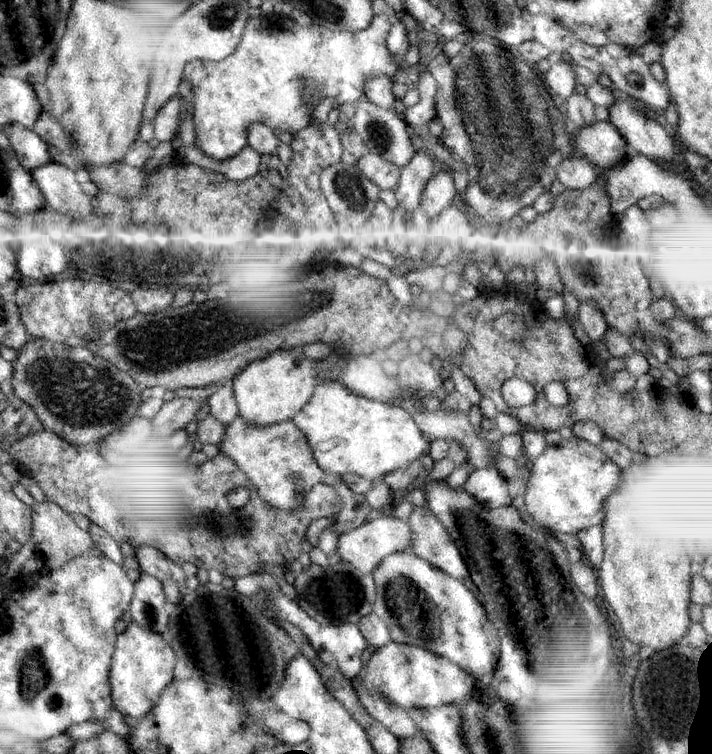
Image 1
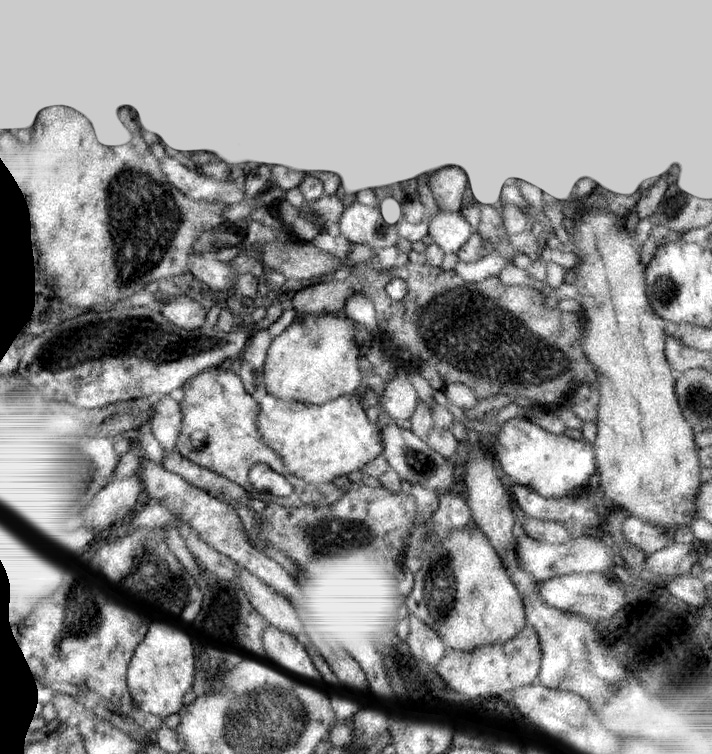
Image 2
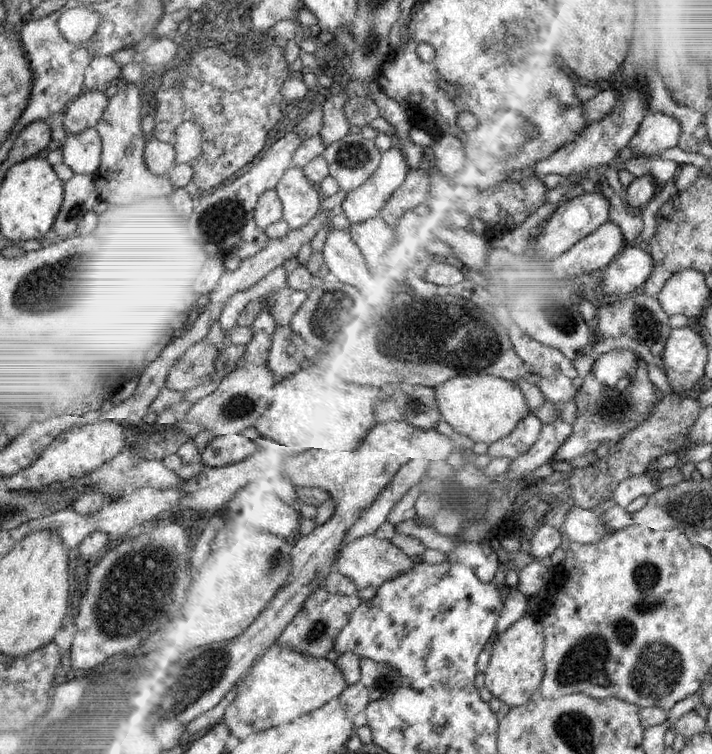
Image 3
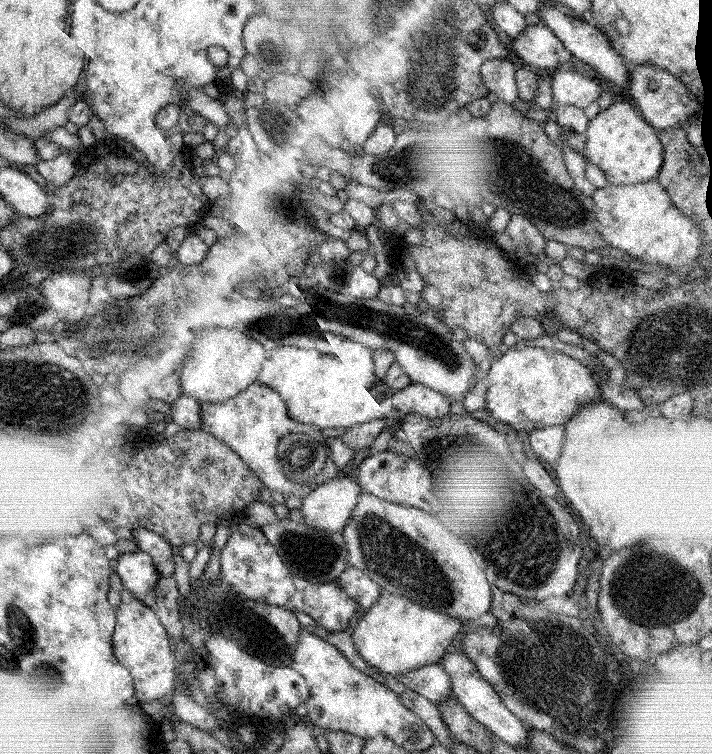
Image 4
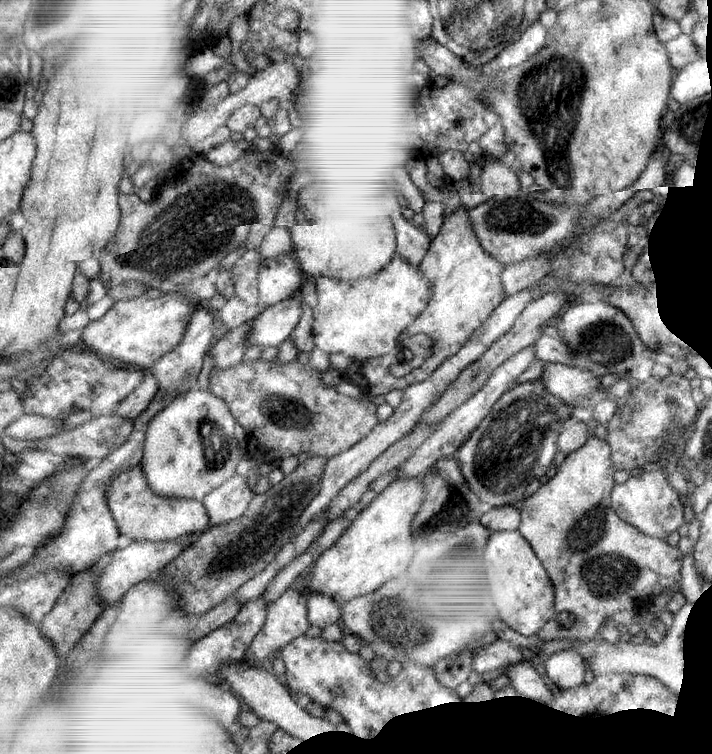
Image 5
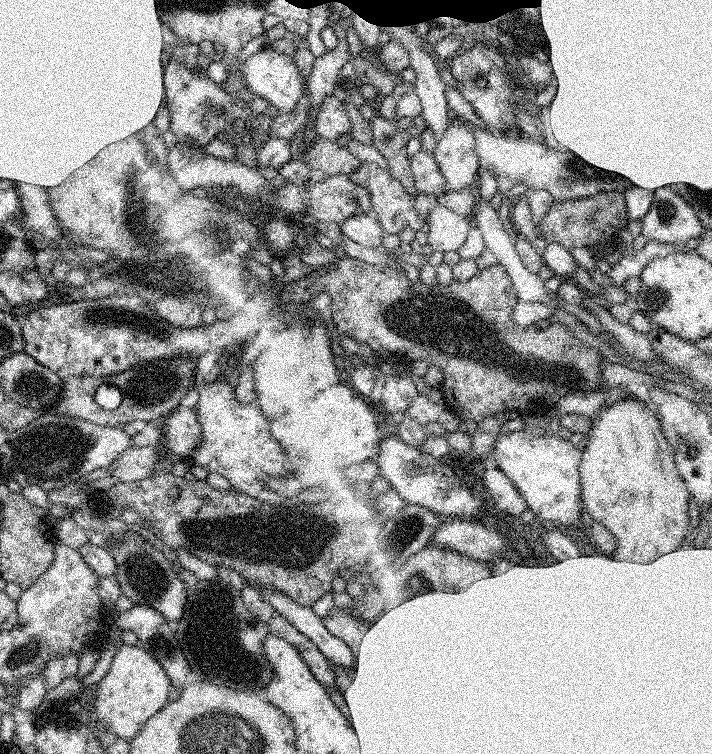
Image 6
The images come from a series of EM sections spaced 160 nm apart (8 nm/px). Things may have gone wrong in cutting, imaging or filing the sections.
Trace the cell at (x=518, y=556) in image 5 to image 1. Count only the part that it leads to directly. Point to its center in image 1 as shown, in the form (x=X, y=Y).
(x=143, y=664)

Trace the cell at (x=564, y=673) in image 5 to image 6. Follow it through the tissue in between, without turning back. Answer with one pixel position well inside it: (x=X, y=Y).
(x=67, y=750)

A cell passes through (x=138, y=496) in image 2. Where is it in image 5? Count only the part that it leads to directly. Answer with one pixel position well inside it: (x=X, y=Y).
(x=575, y=387)

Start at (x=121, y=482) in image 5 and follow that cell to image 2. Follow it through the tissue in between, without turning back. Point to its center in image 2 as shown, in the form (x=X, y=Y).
(x=492, y=671)

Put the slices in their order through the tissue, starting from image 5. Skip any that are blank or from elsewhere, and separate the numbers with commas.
5, 2, 6, 1, 4, 3

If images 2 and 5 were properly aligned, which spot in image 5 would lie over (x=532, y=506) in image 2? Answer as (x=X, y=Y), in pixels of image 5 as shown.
(x=126, y=385)

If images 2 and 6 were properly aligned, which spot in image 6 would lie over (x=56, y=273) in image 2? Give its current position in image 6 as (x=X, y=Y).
(x=55, y=254)

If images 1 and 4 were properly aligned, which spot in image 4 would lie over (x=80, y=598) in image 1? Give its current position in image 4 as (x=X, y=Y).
(x=66, y=580)

